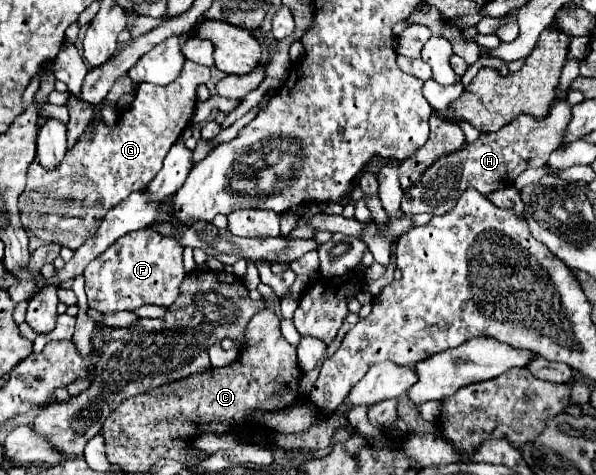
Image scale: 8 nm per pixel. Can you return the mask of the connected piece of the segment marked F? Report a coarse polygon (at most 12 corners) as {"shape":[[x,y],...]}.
{"shape":[[124,234],[86,266],[100,314],[172,306],[186,276],[174,238]]}

